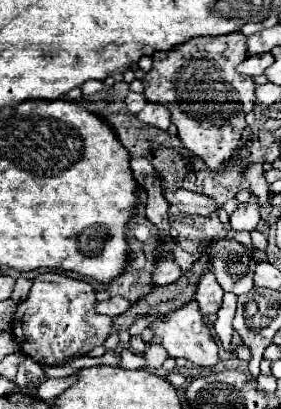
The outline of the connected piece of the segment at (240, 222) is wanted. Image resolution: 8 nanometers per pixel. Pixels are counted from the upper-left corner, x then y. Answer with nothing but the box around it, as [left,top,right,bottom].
[229,199,261,233]

